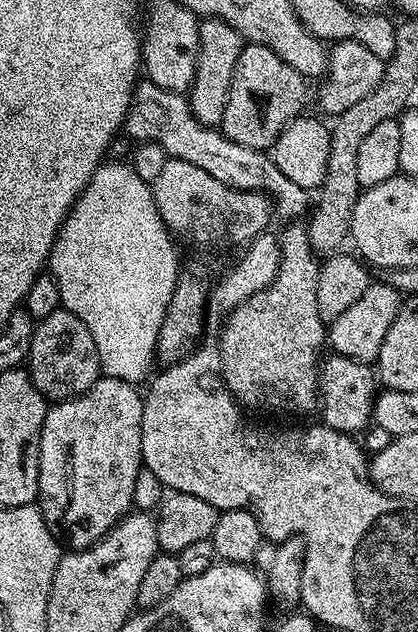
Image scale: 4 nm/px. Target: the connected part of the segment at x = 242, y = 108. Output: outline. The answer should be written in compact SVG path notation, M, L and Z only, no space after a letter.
M247 44L241 58L237 58L237 66L233 70L233 82L229 86L229 102L225 102L225 118L221 125L223 135L233 142L250 148L270 149L275 139L283 133L283 127L304 111L303 99L307 96L305 77L293 66L281 62L273 50L265 50L260 44Z

